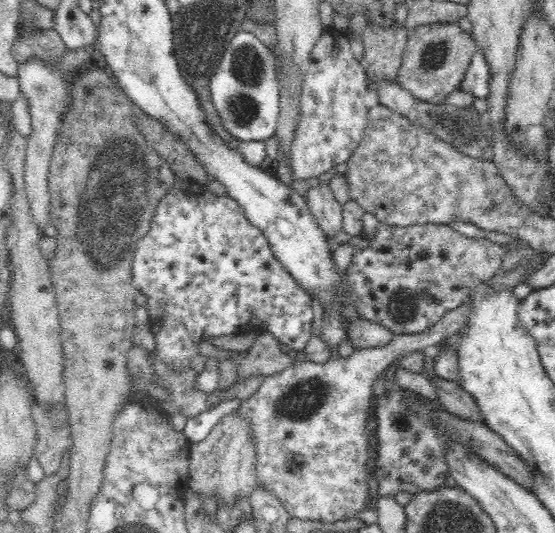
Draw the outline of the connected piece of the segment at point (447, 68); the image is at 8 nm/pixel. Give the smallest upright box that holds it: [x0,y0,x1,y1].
[397,22,476,104]

